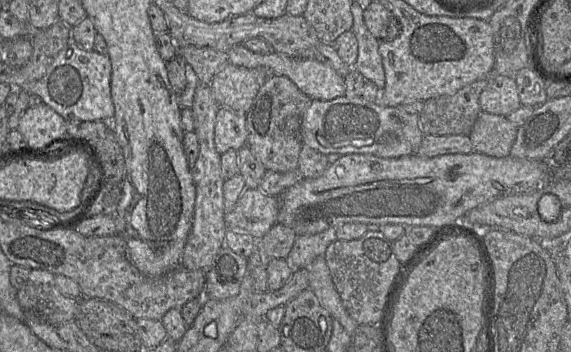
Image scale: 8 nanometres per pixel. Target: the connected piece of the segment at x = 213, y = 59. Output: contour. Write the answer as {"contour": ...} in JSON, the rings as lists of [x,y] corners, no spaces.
{"contour":[[[178,47],[178,54],[192,67],[199,84],[210,85],[213,77],[229,62],[227,53],[209,47]]]}

